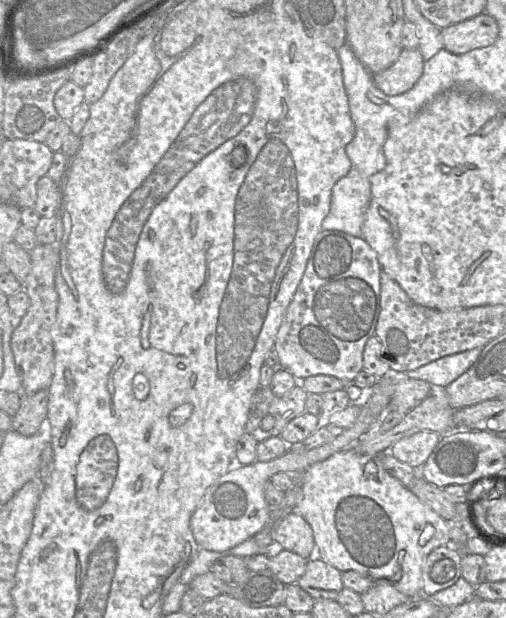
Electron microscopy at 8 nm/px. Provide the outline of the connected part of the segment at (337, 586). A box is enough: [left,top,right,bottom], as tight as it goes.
[296,559,344,600]

